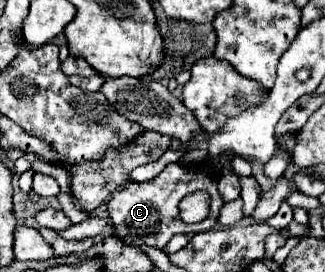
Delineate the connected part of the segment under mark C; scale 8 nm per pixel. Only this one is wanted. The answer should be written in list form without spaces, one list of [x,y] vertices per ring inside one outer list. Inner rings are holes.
[[[207,160],[203,162],[195,162],[195,164],[167,164],[165,170],[143,184],[125,184],[121,190],[117,190],[117,194],[111,196],[111,200],[107,202],[107,212],[109,212],[109,220],[113,222],[113,236],[117,240],[121,240],[125,246],[151,246],[157,250],[163,250],[169,240],[175,234],[185,234],[189,230],[189,226],[179,218],[179,202],[183,196],[193,194],[197,190],[207,190],[211,194],[211,214],[207,220],[203,220],[199,224],[199,230],[211,230],[217,226],[219,220],[219,210],[223,206],[221,202],[221,194],[217,190],[217,180],[219,180],[219,172],[217,170],[205,170]]]

